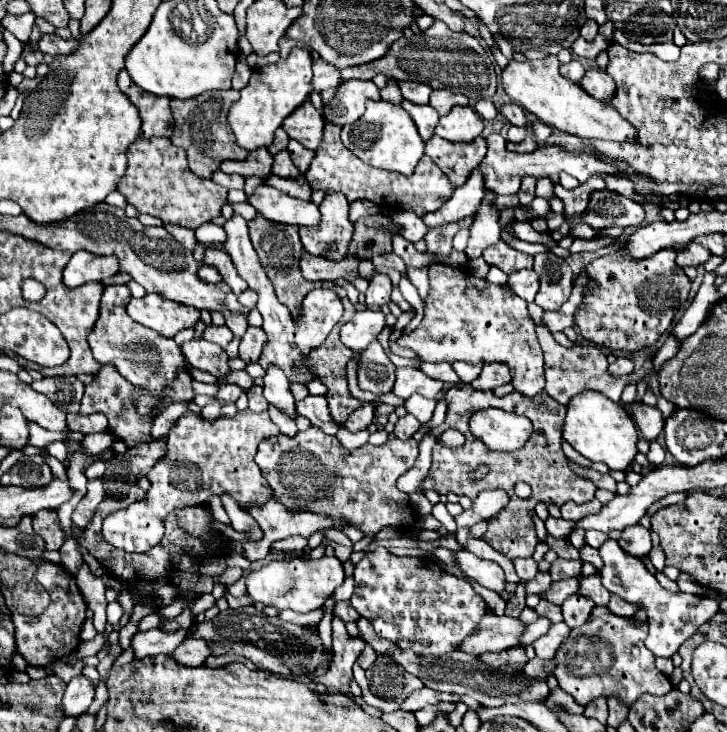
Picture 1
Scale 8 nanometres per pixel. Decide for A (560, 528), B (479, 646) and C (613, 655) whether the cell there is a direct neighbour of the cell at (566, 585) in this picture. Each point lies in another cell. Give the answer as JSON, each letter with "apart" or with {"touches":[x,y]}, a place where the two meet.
{"A":"apart","B":"apart","C":"apart"}

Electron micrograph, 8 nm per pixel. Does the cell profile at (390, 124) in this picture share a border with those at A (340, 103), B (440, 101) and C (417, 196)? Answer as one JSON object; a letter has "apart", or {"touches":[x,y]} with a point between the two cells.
{"A":{"touches":[363,112]},"B":"apart","C":{"touches":[375,166]}}

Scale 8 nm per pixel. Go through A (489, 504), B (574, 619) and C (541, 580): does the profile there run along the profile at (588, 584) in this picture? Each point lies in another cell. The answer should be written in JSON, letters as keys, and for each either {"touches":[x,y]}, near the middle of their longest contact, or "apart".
{"A":"apart","B":{"touches":[587,598]},"C":"apart"}

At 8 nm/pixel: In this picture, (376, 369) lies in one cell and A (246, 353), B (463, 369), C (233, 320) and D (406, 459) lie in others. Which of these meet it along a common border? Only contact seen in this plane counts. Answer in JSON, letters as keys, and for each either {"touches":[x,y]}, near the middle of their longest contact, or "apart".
{"A":"apart","B":"apart","C":"apart","D":"apart"}

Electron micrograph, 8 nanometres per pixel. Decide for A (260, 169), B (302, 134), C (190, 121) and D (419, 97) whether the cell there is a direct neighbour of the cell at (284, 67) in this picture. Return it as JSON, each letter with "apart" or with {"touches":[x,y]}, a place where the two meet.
{"A":{"touches":[257,148]},"B":{"touches":[293,112]},"C":{"touches":[231,128]},"D":"apart"}

